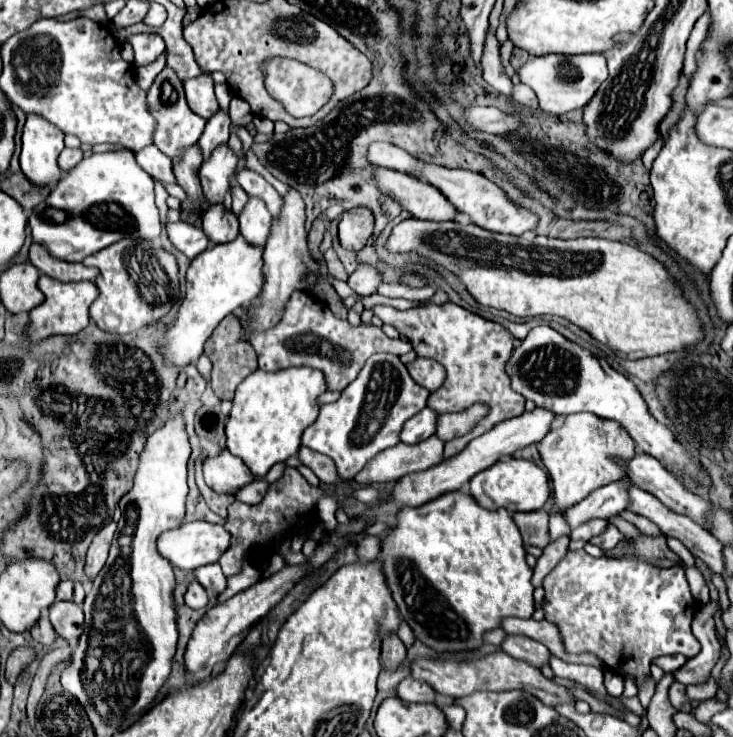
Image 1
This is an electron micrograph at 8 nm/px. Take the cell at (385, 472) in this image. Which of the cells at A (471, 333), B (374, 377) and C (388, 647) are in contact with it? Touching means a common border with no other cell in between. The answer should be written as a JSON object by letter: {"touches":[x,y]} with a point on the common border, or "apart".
{"A":{"touches":[442,450]},"B":{"touches":[373,457]},"C":"apart"}

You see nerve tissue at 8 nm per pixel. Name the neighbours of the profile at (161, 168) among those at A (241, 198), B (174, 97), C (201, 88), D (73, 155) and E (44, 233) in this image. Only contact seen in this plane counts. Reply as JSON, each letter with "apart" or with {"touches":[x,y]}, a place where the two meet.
{"A":"apart","B":{"touches":[163,153]},"C":"apart","D":"apart","E":{"touches":[141,167]}}

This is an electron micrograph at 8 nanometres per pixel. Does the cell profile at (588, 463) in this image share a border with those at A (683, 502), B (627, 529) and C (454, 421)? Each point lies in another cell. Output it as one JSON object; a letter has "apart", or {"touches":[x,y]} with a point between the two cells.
{"A":{"touches":[621,464]},"B":"apart","C":"apart"}

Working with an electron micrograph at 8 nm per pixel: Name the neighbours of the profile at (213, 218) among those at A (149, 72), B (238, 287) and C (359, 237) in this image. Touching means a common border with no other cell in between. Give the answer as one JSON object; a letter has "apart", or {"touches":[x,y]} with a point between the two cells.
{"A":"apart","B":{"touches":[225,242]},"C":"apart"}

